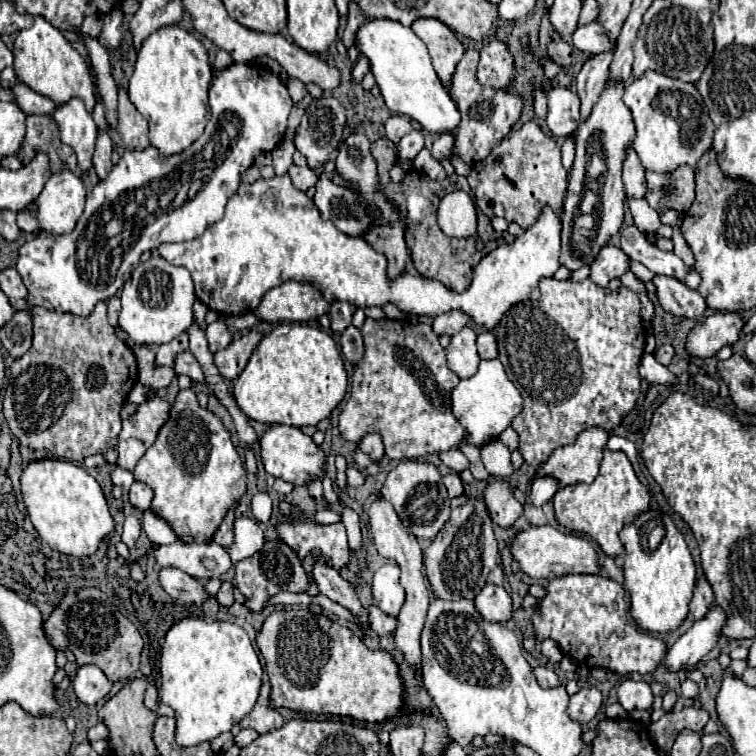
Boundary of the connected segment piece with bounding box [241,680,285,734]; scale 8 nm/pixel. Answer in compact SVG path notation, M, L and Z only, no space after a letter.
M265 680L261 686L259 700L257 700L255 708L241 720L241 728L253 728L259 734L267 734L267 732L273 732L285 724L283 716L275 708L269 706L269 692L271 692L271 686Z

